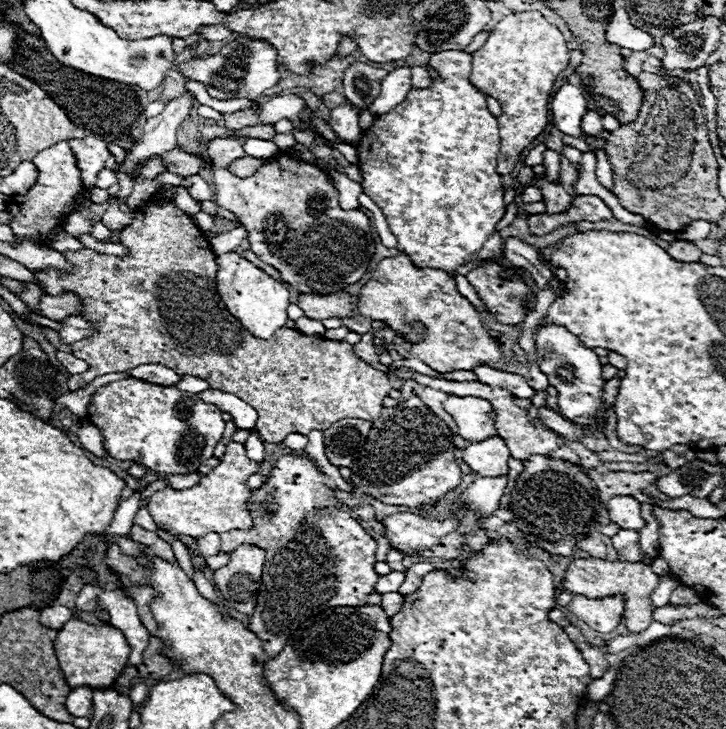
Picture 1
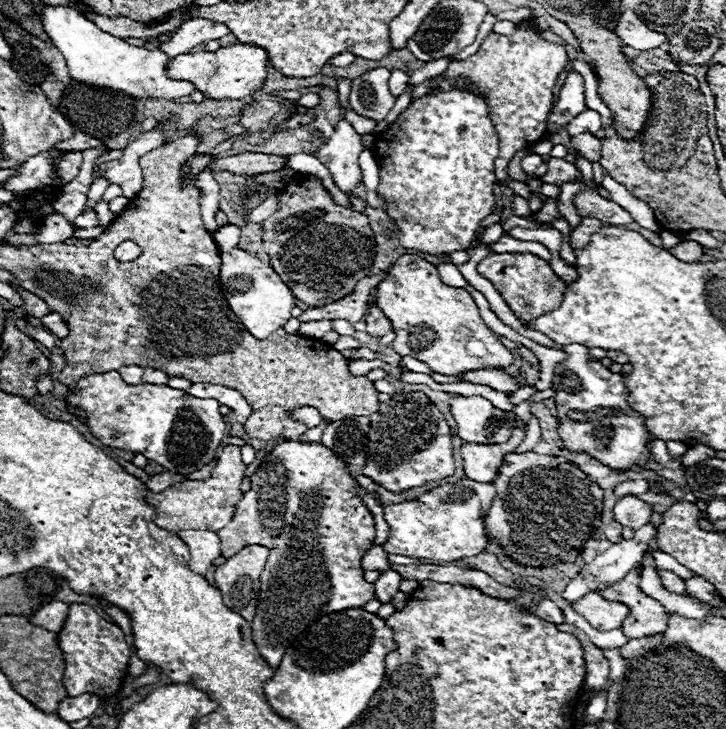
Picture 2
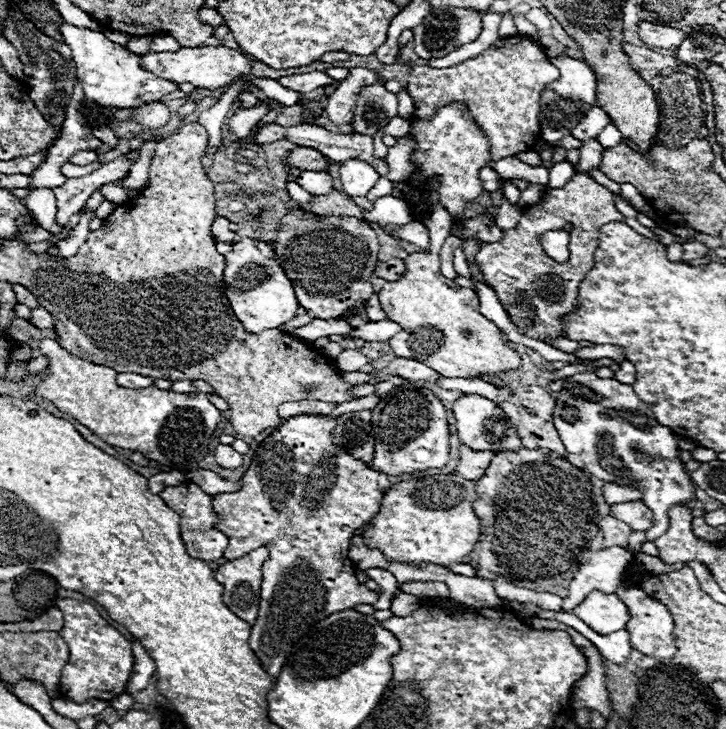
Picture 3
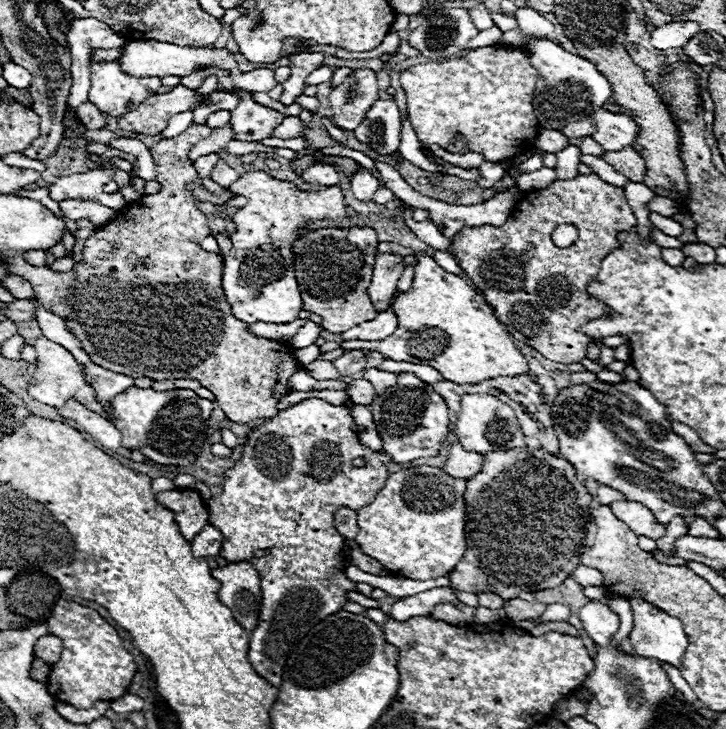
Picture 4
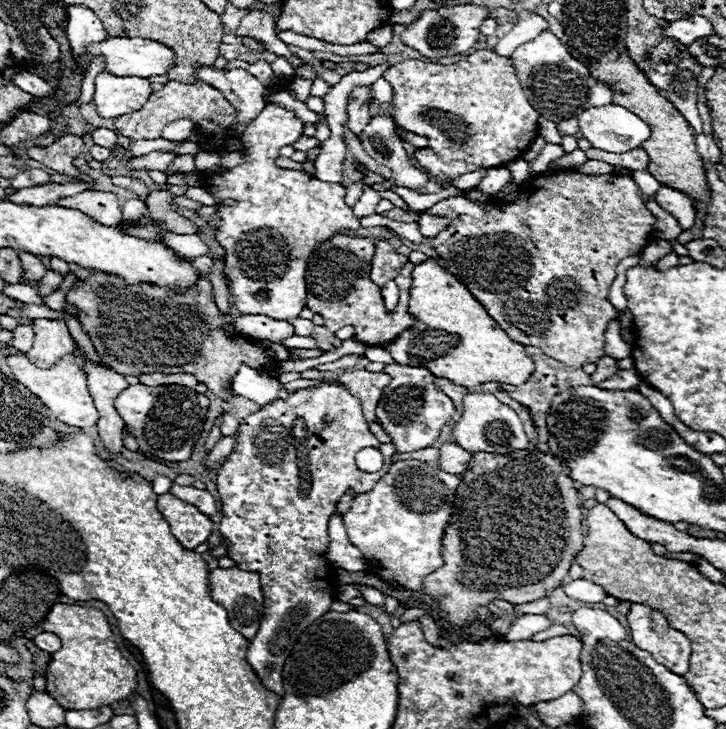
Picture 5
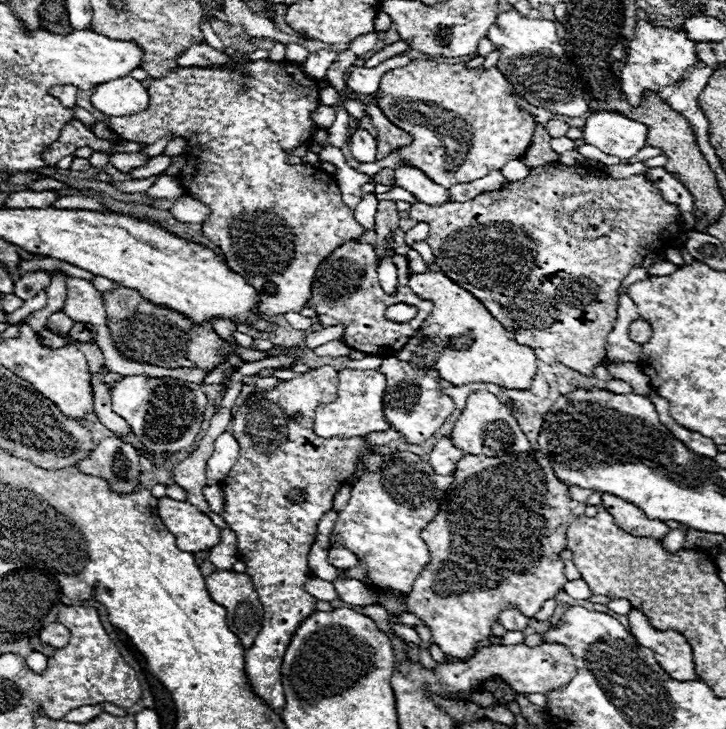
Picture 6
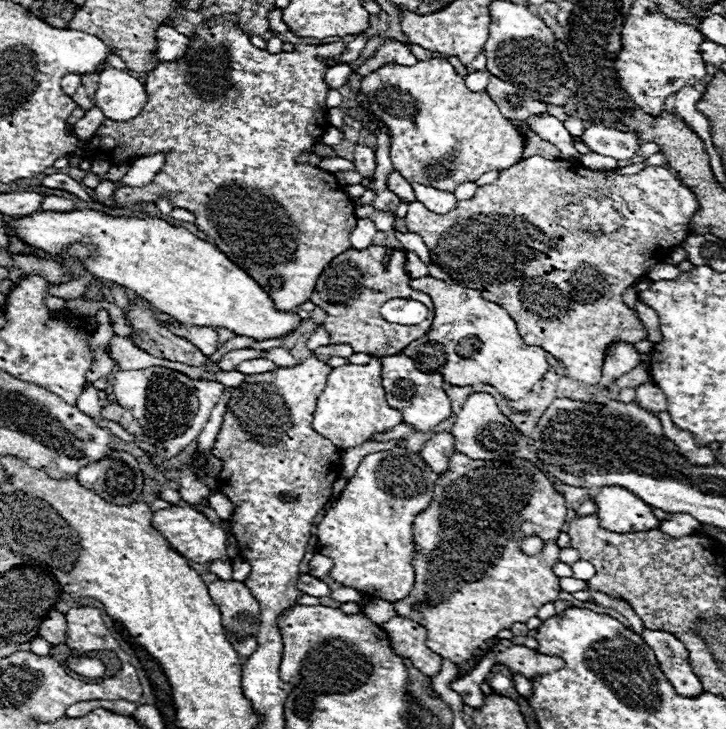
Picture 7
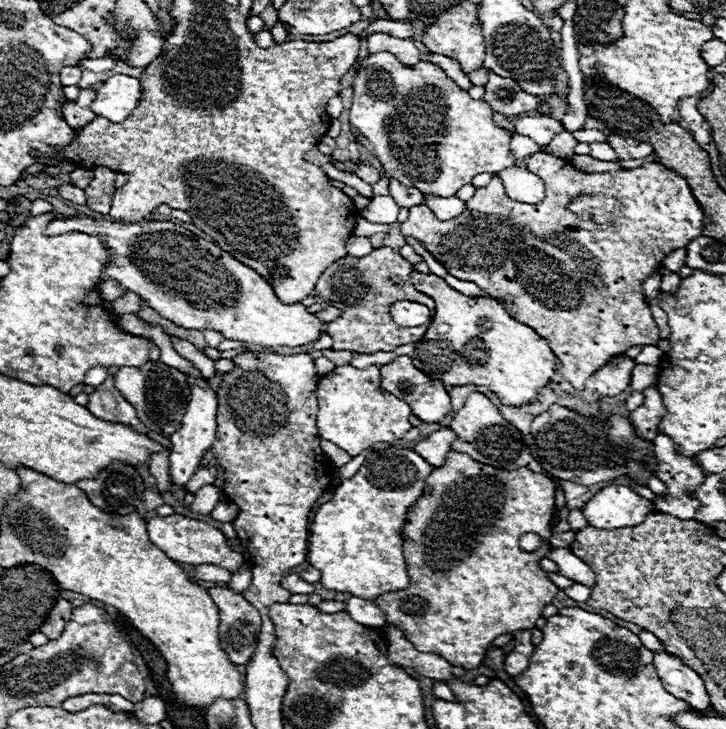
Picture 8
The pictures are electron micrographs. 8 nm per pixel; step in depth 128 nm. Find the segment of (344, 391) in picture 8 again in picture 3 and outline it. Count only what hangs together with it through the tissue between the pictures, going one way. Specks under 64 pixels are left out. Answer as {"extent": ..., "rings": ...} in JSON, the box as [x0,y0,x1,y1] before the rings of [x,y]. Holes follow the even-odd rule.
{"extent":[374,358,440,384],"rings":[[[394,358],[386,368],[378,370],[374,376],[380,380],[386,380],[392,374],[400,374],[412,382],[432,382],[432,384],[438,384],[438,378],[440,378],[436,370],[410,358]]]}

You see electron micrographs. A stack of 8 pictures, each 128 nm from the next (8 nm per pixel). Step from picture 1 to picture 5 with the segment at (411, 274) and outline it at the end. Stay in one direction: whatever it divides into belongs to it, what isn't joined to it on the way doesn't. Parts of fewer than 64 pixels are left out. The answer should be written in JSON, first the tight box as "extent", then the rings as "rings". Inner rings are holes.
{"extent":[334,258,534,388],"rings":[[[432,258],[414,266],[408,312],[416,320],[414,328],[404,330],[390,346],[384,346],[396,364],[424,366],[436,378],[446,378],[464,388],[484,382],[512,382],[520,386],[520,382],[530,378],[534,362],[526,356],[524,346],[510,340],[470,290]],[[350,338],[350,340],[342,342],[340,348],[334,348],[334,352],[338,354],[338,358],[342,358],[342,356],[346,356],[346,354],[364,354],[366,346],[368,346],[368,344],[360,342],[360,340],[356,340],[356,338]]]}

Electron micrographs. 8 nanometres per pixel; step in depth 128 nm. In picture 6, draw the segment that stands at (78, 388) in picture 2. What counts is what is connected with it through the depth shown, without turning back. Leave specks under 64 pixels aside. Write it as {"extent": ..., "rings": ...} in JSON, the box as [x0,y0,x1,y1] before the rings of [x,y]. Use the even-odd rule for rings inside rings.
{"extent":[46,312,206,452],"rings":[[[56,312],[56,314],[52,314],[52,316],[48,318],[46,328],[48,328],[48,330],[56,330],[56,332],[60,332],[60,334],[68,334],[70,328],[72,328],[72,324],[74,324],[74,320],[68,318],[68,316],[62,314],[62,312]],[[126,376],[114,384],[112,390],[112,410],[122,416],[138,442],[152,452],[182,452],[192,446],[206,408],[206,394],[200,384],[190,384],[172,378],[144,378]]]}

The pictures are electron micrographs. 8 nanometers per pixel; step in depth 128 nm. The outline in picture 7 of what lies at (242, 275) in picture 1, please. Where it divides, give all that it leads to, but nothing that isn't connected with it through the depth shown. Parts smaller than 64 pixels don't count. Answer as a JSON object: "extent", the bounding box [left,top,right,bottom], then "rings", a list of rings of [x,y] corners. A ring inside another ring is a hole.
{"extent":[86,16,358,312],"rings":[[[234,16],[212,18],[206,22],[206,28],[210,30],[204,30],[202,26],[196,28],[198,34],[192,36],[194,46],[188,48],[180,62],[160,62],[160,66],[148,72],[144,84],[148,102],[144,110],[128,122],[104,120],[104,126],[86,142],[86,152],[90,152],[92,158],[108,160],[112,164],[128,162],[136,156],[168,152],[164,168],[150,184],[142,188],[120,188],[116,200],[120,204],[154,202],[164,194],[174,208],[194,212],[198,230],[206,232],[220,252],[260,282],[270,294],[276,310],[292,312],[312,296],[324,266],[350,248],[350,234],[358,220],[350,198],[342,192],[334,174],[296,162],[296,156],[310,150],[328,128],[324,114],[330,88],[324,82],[324,72],[328,70],[324,58],[338,56],[346,46],[340,42],[324,46],[300,44],[294,52],[270,54],[250,44]]]}

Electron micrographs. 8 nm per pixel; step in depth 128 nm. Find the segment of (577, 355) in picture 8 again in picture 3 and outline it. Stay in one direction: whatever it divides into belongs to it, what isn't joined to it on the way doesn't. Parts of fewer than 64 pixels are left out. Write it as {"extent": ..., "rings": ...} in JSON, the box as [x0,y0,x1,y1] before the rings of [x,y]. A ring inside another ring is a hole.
{"extent":[476,174,624,340],"rings":[[[574,174],[564,188],[548,188],[542,204],[526,206],[522,210],[518,228],[504,232],[504,242],[482,242],[476,254],[476,264],[520,332],[536,340],[564,336],[560,334],[560,316],[570,314],[576,308],[578,284],[594,266],[594,250],[598,246],[600,226],[620,220],[624,220],[624,216],[616,210],[612,192],[596,184],[588,174]],[[566,224],[572,226],[570,260],[566,264],[558,264],[546,256],[538,236],[548,230],[560,230]]]}

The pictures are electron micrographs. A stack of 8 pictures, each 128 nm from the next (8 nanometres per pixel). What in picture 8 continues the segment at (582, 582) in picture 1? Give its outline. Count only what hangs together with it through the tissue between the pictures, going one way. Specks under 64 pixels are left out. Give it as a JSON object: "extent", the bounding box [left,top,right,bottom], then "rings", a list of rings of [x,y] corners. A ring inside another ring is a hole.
{"extent":[654,652,710,710],"rings":[[[654,652],[656,670],[664,682],[664,688],[676,698],[688,702],[696,710],[710,708],[710,698],[702,678],[686,666],[678,656],[668,652]]]}

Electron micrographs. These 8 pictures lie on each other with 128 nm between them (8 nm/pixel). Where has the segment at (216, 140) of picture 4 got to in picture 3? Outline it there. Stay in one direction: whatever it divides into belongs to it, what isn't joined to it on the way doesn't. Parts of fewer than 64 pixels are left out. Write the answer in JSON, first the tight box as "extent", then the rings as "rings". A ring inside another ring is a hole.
{"extent":[230,100,273,138],"rings":[[[269,100],[262,104],[260,108],[252,108],[252,110],[238,110],[232,118],[230,118],[230,130],[238,136],[238,138],[246,138],[250,128],[270,111],[270,105],[273,101]]]}

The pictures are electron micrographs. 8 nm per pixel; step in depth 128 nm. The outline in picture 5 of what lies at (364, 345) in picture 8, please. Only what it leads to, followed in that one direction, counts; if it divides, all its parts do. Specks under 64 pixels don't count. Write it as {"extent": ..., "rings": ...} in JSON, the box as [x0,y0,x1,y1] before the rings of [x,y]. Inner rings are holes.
{"extent":[306,234,415,346],"rings":[[[334,234],[326,242],[322,242],[316,248],[316,252],[312,252],[308,260],[308,268],[306,268],[306,290],[308,290],[306,308],[320,314],[324,318],[324,326],[330,332],[344,328],[344,324],[352,324],[356,330],[356,340],[362,340],[372,346],[378,346],[378,344],[386,346],[400,332],[408,330],[414,324],[414,318],[406,312],[406,306],[408,306],[412,271],[415,265],[407,262],[394,279],[401,293],[396,312],[388,314],[384,308],[380,288],[376,288],[376,284],[370,280],[372,256],[374,256],[372,238]]]}

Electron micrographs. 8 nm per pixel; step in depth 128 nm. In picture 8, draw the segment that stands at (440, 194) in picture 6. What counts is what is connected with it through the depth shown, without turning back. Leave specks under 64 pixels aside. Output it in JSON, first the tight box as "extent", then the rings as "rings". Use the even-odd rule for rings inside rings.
{"extent":[424,194,466,220],"rings":[[[428,194],[424,202],[426,202],[426,206],[428,206],[430,210],[434,210],[436,218],[440,218],[440,220],[456,218],[456,214],[460,214],[460,210],[464,210],[464,206],[466,206],[466,204],[464,204],[460,198],[456,198],[456,196],[452,196],[452,198],[440,198],[440,196]]]}

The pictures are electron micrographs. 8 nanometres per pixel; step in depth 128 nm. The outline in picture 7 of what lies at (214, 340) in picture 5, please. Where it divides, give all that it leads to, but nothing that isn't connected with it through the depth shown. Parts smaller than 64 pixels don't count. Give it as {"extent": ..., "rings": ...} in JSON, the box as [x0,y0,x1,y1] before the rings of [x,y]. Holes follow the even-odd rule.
{"extent":[126,300,206,366],"rings":[[[128,300],[128,304],[130,312],[126,314],[126,318],[128,324],[132,326],[130,340],[138,348],[170,362],[182,362],[190,366],[200,366],[206,362],[206,356],[192,342],[172,334],[168,326],[156,320],[156,314],[160,312],[154,310],[154,306],[150,306],[148,302],[134,304],[132,300]]]}

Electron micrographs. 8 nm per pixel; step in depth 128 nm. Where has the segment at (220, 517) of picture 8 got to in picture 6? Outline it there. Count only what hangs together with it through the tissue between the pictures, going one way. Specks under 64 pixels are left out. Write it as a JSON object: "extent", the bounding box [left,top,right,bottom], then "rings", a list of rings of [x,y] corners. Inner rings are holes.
{"extent":[204,486,224,514],"rings":[[[206,486],[206,488],[204,488],[204,498],[206,498],[206,502],[208,502],[208,506],[210,506],[212,512],[216,512],[216,514],[222,512],[224,494],[222,494],[220,486]]]}

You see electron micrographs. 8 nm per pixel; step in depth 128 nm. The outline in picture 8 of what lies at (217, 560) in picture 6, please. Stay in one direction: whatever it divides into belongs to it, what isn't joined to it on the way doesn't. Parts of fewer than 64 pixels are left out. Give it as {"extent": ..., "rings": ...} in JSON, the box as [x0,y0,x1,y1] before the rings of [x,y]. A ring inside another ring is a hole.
{"extent":[194,566,232,584],"rings":[[[198,566],[194,580],[204,580],[204,582],[224,582],[228,584],[232,578],[232,572],[220,566]]]}

